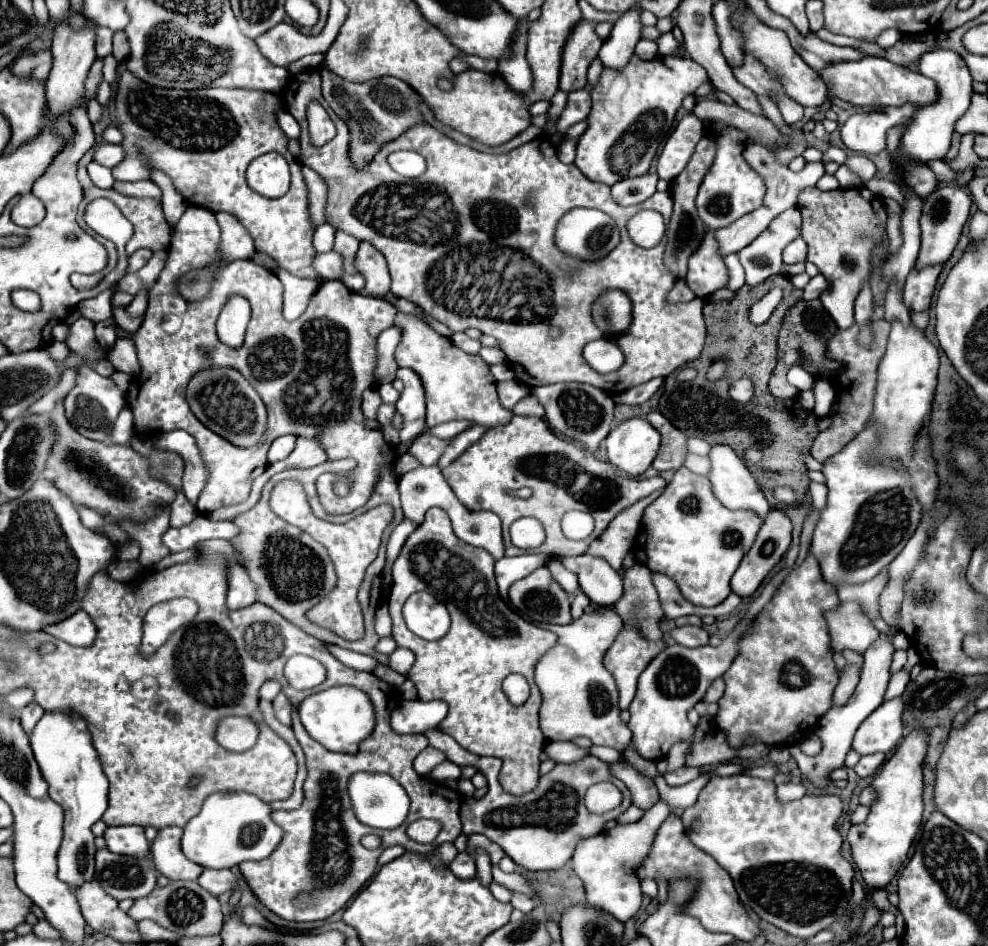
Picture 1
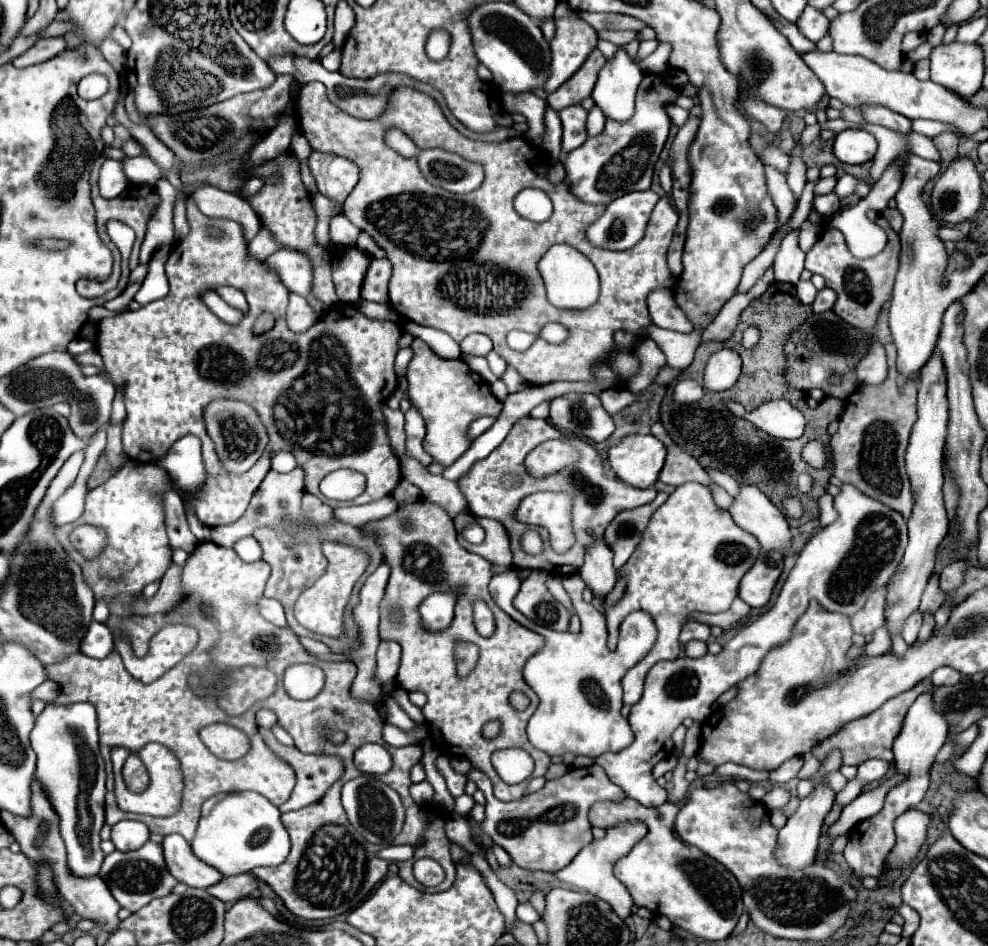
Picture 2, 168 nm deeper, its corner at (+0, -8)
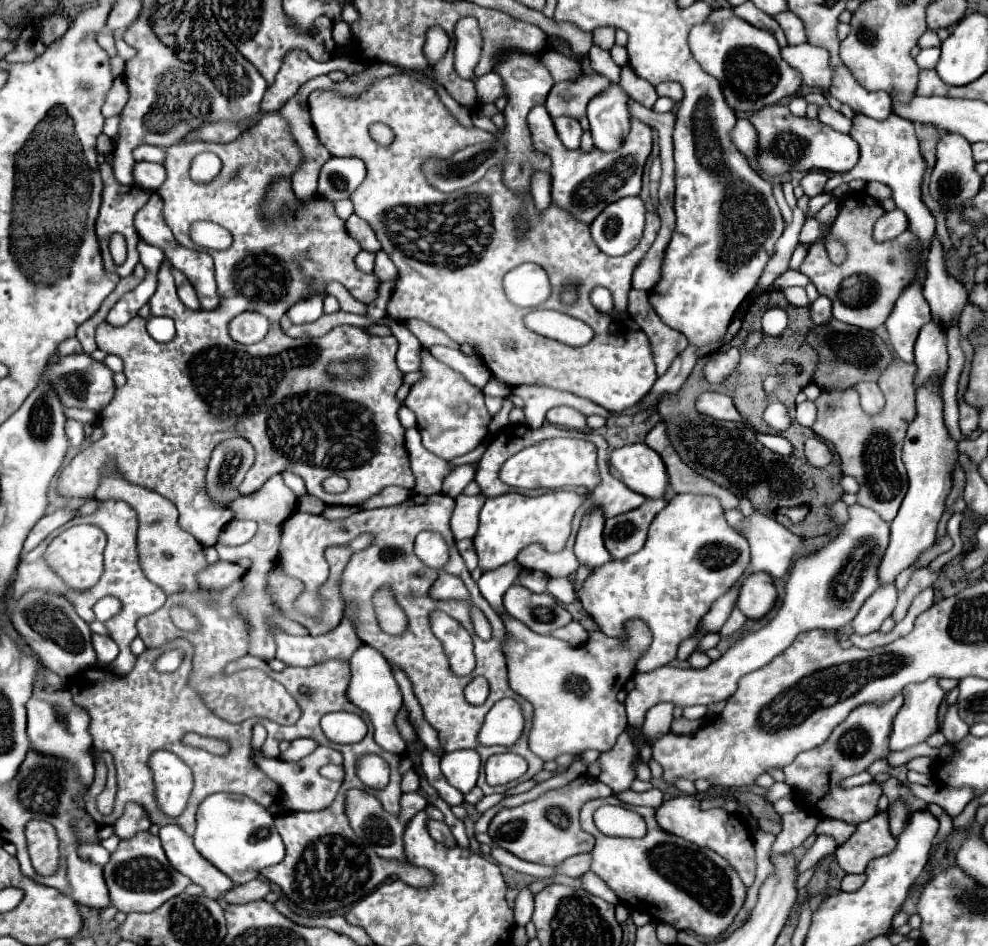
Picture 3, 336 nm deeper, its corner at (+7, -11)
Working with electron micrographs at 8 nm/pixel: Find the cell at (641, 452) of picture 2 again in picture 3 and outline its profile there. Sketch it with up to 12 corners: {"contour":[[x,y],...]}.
{"contour":[[646,443],[612,451],[622,481],[648,499],[670,481],[662,457]]}

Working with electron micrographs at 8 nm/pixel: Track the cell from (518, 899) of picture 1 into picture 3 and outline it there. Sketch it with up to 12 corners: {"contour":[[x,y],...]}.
{"contour":[[524,887],[514,905],[514,919],[526,925],[534,911],[534,895]]}

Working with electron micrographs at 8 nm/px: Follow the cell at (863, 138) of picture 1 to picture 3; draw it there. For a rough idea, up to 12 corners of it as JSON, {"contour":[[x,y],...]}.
{"contour":[[782,103],[748,117],[758,167],[846,173],[858,145]]}

